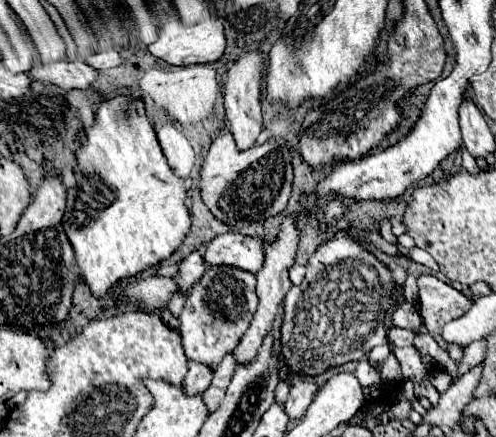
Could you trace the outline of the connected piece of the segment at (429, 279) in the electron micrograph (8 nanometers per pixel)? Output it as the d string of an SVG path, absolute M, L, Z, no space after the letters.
M421 275L417 279L417 285L419 285L419 305L421 305L423 323L427 325L435 341L449 353L449 357L461 361L463 349L457 345L447 345L441 339L439 331L447 321L461 317L473 305L473 301L433 275Z

